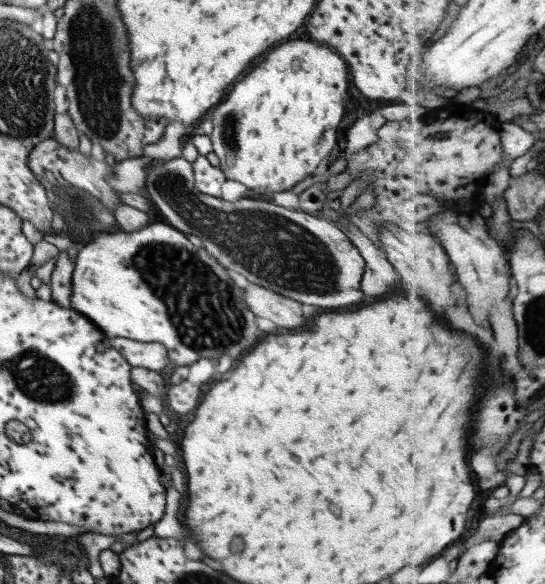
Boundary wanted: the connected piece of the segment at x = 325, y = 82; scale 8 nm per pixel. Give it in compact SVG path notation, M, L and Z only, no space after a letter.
M301 33L292 36L285 43L275 47L257 67L250 73L247 73L245 77L239 79L239 81L229 89L227 97L225 97L221 103L213 106L209 111L211 113L211 125L213 127L212 132L208 136L212 145L212 152L219 159L219 168L222 169L227 180L242 183L245 187L250 189L252 195L269 197L272 193L287 191L298 181L301 181L304 177L307 177L307 175L311 175L317 165L321 163L321 160L327 157L328 153L333 149L335 139L337 139L337 126L341 123L341 119L343 120L344 102L349 79L348 69L344 59L339 57L339 54L335 53L329 46L317 44L306 38L305 41L301 41L299 37L301 37Z

